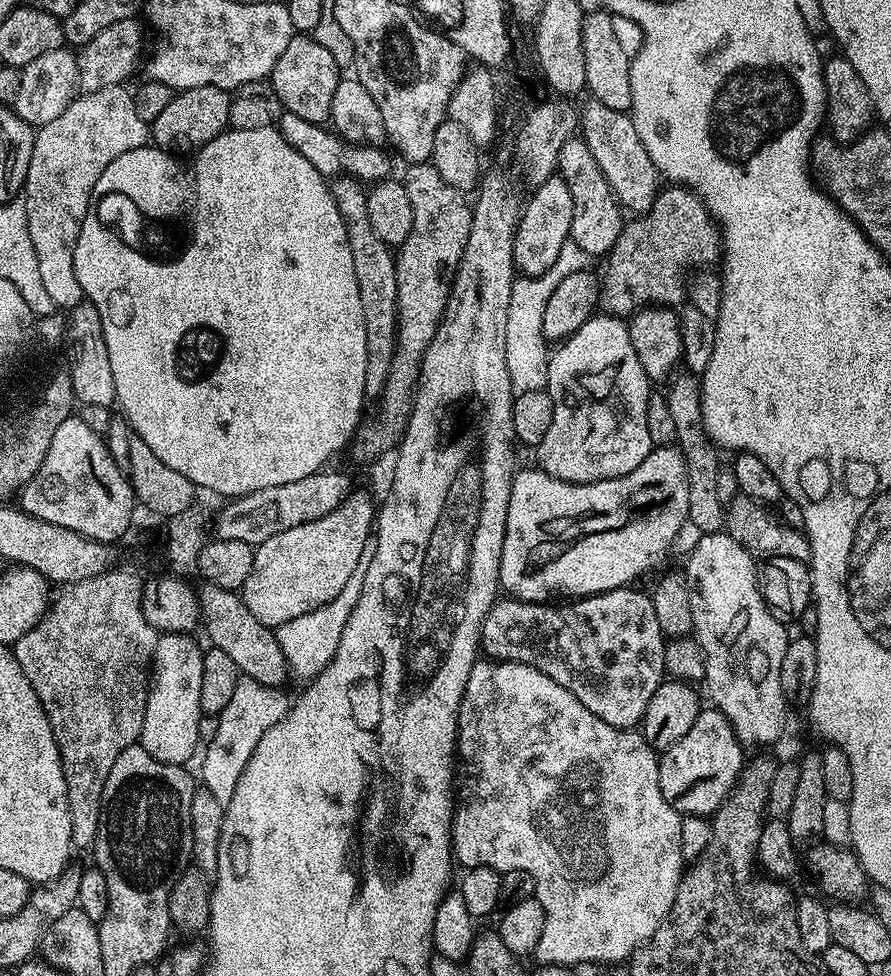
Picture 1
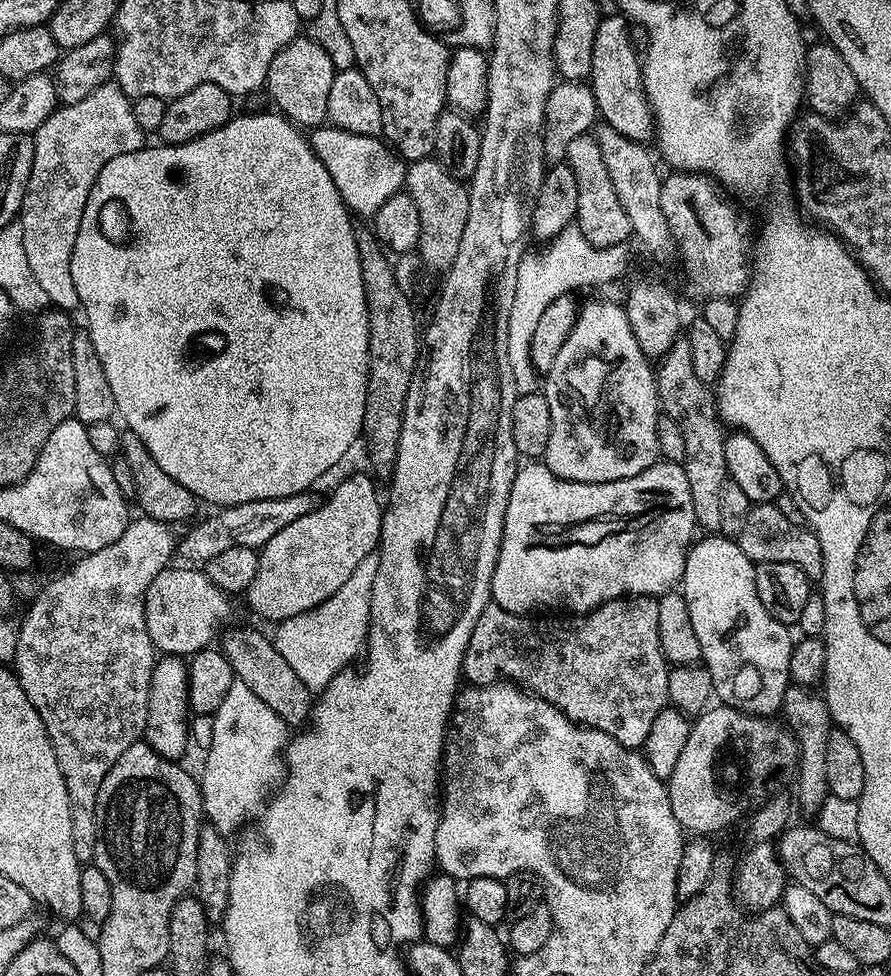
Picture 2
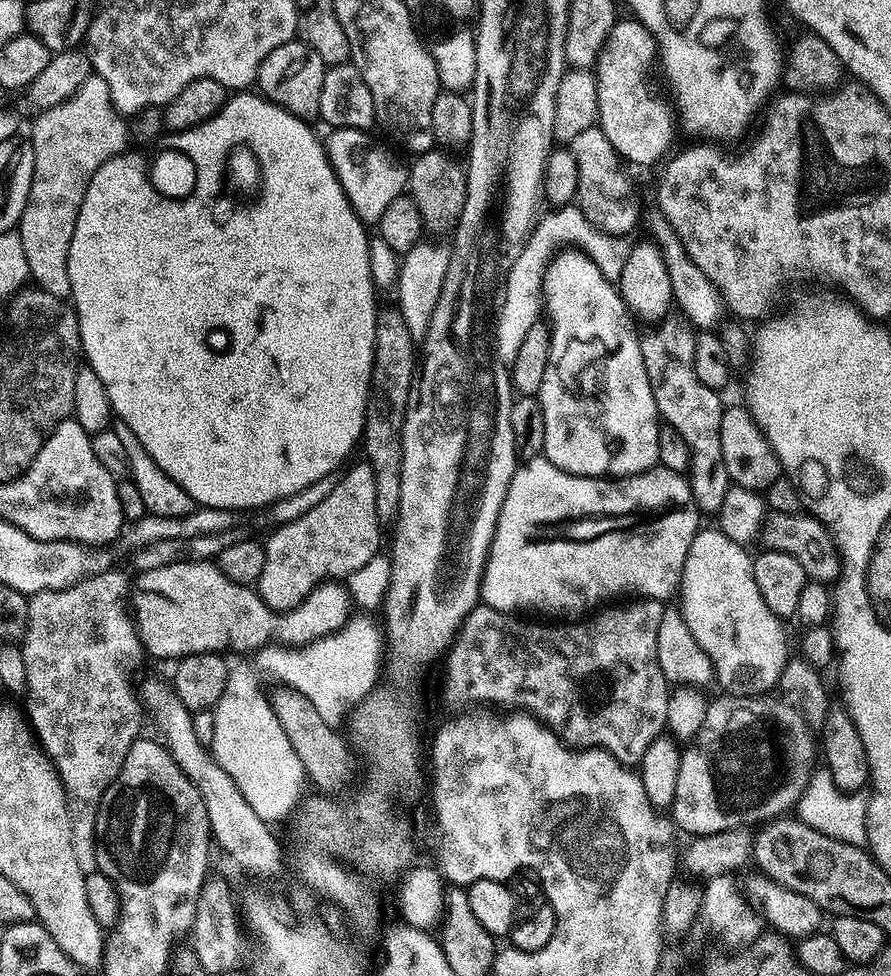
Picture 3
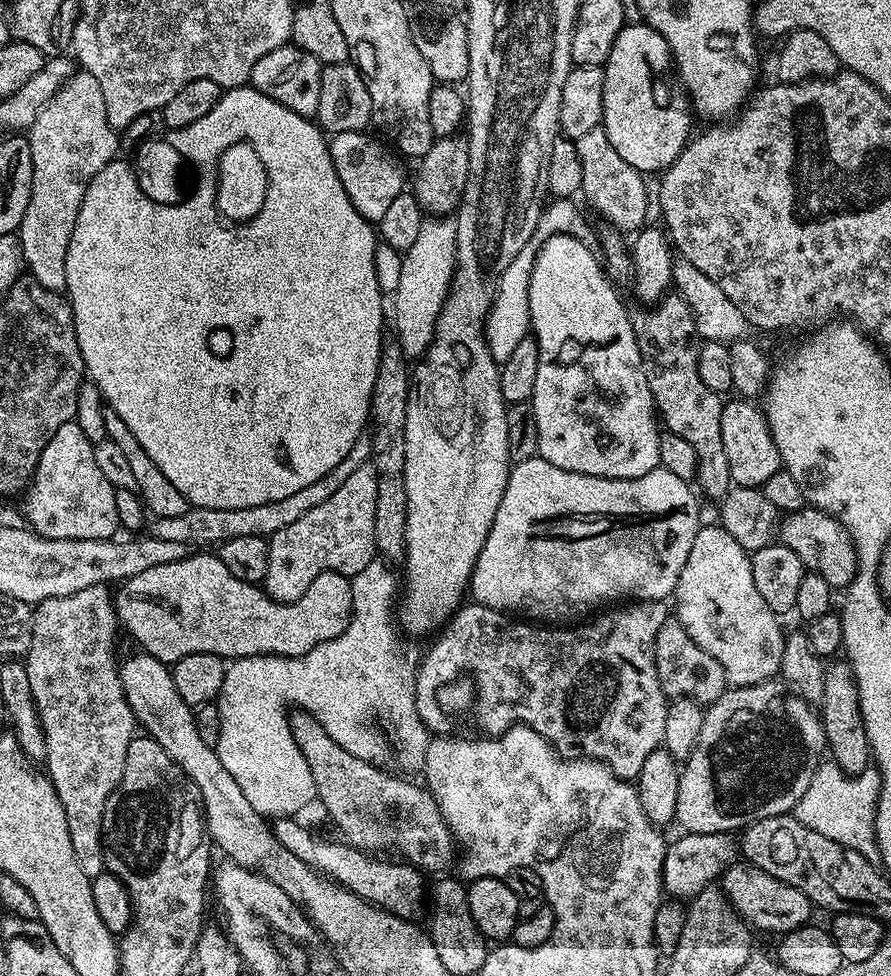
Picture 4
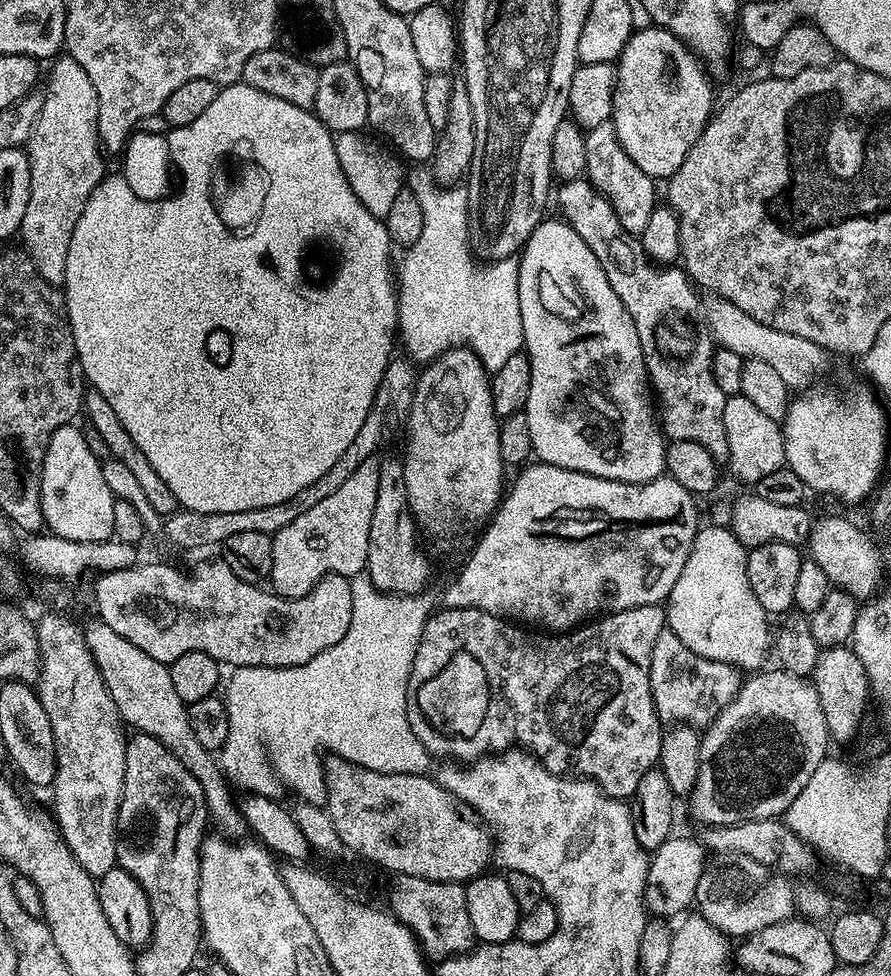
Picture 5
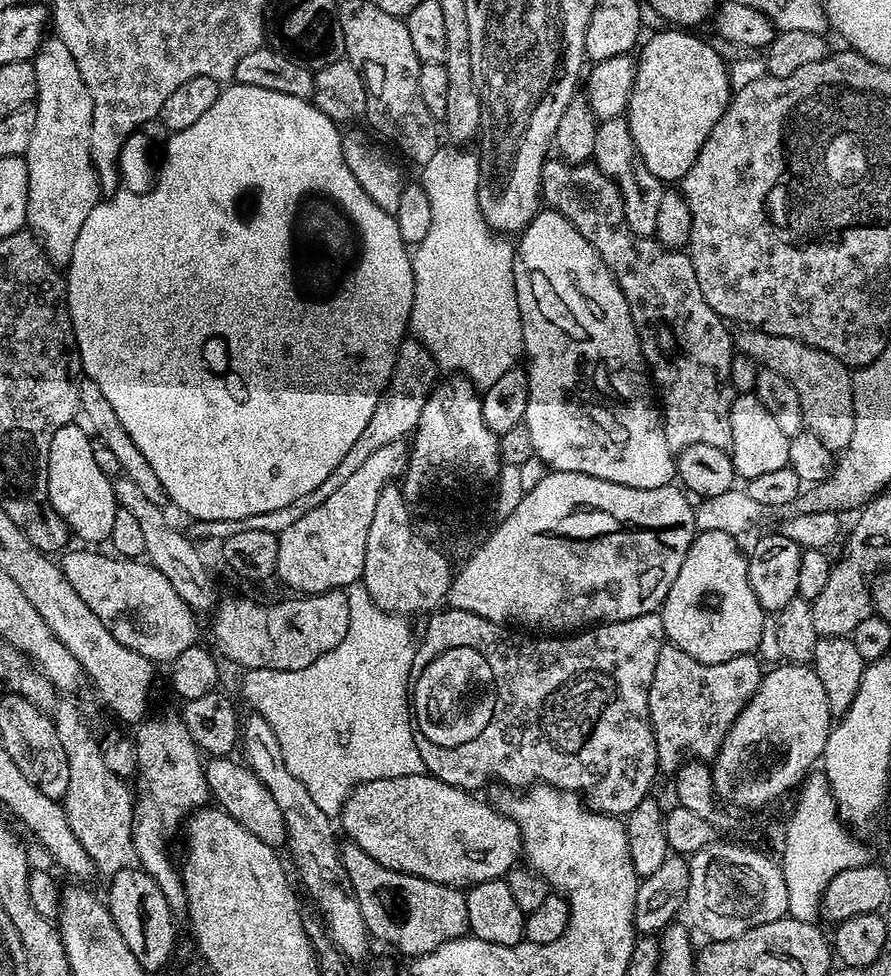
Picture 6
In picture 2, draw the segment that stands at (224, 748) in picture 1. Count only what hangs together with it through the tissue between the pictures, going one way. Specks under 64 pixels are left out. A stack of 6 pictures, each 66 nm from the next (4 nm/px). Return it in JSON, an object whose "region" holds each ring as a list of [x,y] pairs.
{"region":[[[237,679],[212,717],[214,733],[205,753],[205,777],[200,780],[201,809],[218,834],[228,840],[238,828],[237,821],[256,807],[259,809],[267,801],[270,787],[281,783],[286,772],[281,754],[286,746],[288,730],[281,717]]]}

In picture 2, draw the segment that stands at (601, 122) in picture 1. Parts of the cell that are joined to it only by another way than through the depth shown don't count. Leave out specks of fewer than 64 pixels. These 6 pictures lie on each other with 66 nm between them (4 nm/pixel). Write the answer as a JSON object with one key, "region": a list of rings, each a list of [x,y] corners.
{"region":[[[605,122],[595,129],[594,135],[598,142],[598,150],[602,150],[602,162],[606,162],[606,170],[610,170],[610,182],[614,182],[618,202],[622,202],[622,210],[626,210],[626,218],[630,218],[632,236],[644,243],[645,250],[658,263],[674,264],[678,258],[678,249],[666,214],[662,214],[662,172],[656,169],[651,154],[644,149],[647,147],[641,141],[632,140],[626,134],[619,133]]]}

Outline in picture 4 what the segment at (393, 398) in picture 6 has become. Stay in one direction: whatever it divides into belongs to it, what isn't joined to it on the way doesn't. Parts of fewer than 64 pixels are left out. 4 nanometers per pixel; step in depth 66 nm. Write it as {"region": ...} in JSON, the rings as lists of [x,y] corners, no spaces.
{"region":[[[362,434],[356,439],[354,446],[350,446],[350,454],[346,454],[346,458],[342,458],[342,462],[338,462],[338,466],[334,466],[334,470],[330,470],[330,474],[322,474],[322,478],[318,478],[318,482],[310,482],[310,486],[290,494],[287,498],[282,498],[278,502],[266,502],[266,506],[250,506],[238,510],[192,506],[189,507],[186,514],[178,514],[178,518],[153,519],[151,535],[166,542],[182,542],[185,546],[192,546],[192,544],[213,544],[216,546],[223,541],[239,536],[270,538],[274,534],[278,534],[278,530],[286,530],[286,526],[298,522],[298,518],[302,518],[307,512],[314,510],[314,506],[326,502],[326,498],[330,498],[330,494],[334,494],[338,490],[338,486],[342,486],[346,482],[346,478],[350,478],[350,474],[354,474],[354,470],[358,470],[358,466],[369,463],[371,458],[372,437]]]}

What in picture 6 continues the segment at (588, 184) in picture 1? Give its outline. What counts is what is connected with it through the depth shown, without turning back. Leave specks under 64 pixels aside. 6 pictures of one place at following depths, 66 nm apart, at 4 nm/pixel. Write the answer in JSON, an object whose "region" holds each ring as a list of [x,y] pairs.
{"region":[[[624,116],[601,120],[597,123],[592,160],[596,167],[602,170],[602,174],[606,174],[618,186],[624,207],[624,217],[630,230],[634,230],[634,234],[639,236],[655,237],[658,210],[662,194],[666,191],[666,184],[654,174],[650,174],[650,170],[646,170],[646,162],[642,162],[634,146],[628,121]]]}

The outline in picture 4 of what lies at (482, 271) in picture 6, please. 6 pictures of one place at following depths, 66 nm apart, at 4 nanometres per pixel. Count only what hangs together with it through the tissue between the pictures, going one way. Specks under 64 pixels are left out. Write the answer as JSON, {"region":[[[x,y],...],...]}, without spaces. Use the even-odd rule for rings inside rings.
{"region":[[[556,202],[553,208],[545,207],[540,213],[540,221],[536,227],[536,232],[532,235],[532,240],[518,250],[518,258],[506,266],[506,270],[500,276],[496,285],[496,299],[492,301],[492,311],[488,313],[486,321],[486,335],[488,345],[492,351],[492,356],[497,362],[503,362],[514,354],[514,349],[518,347],[518,342],[522,342],[524,336],[529,335],[532,319],[530,318],[530,302],[528,301],[528,287],[532,277],[532,267],[536,265],[536,256],[540,252],[540,245],[547,242],[552,236],[563,233],[564,228],[564,208],[563,203]],[[429,215],[422,222],[422,230],[418,230],[418,238],[408,252],[403,253],[400,264],[400,277],[396,280],[396,328],[400,334],[398,343],[405,357],[423,357],[432,344],[432,329],[436,327],[436,319],[442,310],[444,300],[452,282],[452,274],[456,270],[456,222],[452,218],[441,218]]]}

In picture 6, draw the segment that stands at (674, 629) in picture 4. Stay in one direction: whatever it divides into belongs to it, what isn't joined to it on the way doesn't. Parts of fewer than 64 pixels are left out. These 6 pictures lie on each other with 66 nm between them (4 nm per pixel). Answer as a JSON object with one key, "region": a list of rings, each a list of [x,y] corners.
{"region":[[[667,642],[662,645],[648,695],[656,762],[661,773],[675,774],[689,758],[708,762],[715,757],[730,726],[758,690],[762,675],[759,663],[755,655],[749,654],[739,657],[740,668],[707,664],[690,658],[678,646]]]}

